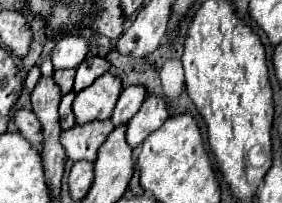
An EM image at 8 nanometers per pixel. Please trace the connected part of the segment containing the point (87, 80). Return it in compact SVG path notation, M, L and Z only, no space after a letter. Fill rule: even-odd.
M89 56L89 58L85 58L85 62L81 62L81 66L77 66L73 92L81 92L81 90L87 88L97 76L105 74L109 68L111 68L111 64L109 64L105 58L99 58L99 56Z

